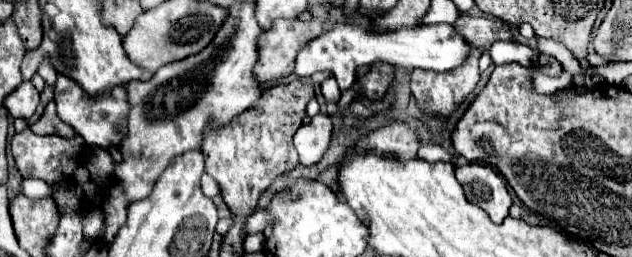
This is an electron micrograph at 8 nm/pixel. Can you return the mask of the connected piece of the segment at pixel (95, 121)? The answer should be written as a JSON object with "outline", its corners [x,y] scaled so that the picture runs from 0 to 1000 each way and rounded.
{"outline":[[[92,288],[92,311],[85,327],[85,389],[92,412],[95,467],[111,482],[120,506],[120,521],[127,521],[133,537],[133,553],[139,568],[161,568],[165,584],[184,568],[190,584],[193,537],[199,537],[199,428],[206,428],[206,405],[199,397],[196,335],[174,350],[161,374],[142,381],[142,366],[136,366],[114,304]]]}

